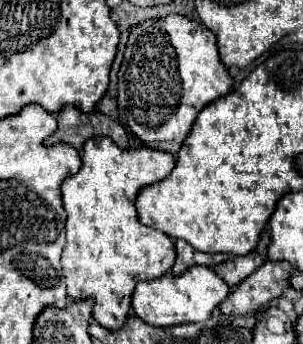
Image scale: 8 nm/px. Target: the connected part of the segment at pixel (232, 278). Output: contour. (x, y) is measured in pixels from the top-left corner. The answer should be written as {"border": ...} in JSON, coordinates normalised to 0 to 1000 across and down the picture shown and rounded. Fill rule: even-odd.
{"border":[[[875,669],[875,674],[861,680],[855,715],[848,715],[828,738],[762,750],[762,756],[749,756],[749,762],[710,773],[710,791],[716,791],[762,837],[776,837],[782,826],[795,826],[795,814],[809,814],[822,797],[835,797],[835,791],[881,756],[888,698],[894,698],[888,669]],[[848,756],[855,756],[855,762],[848,762]]]}

